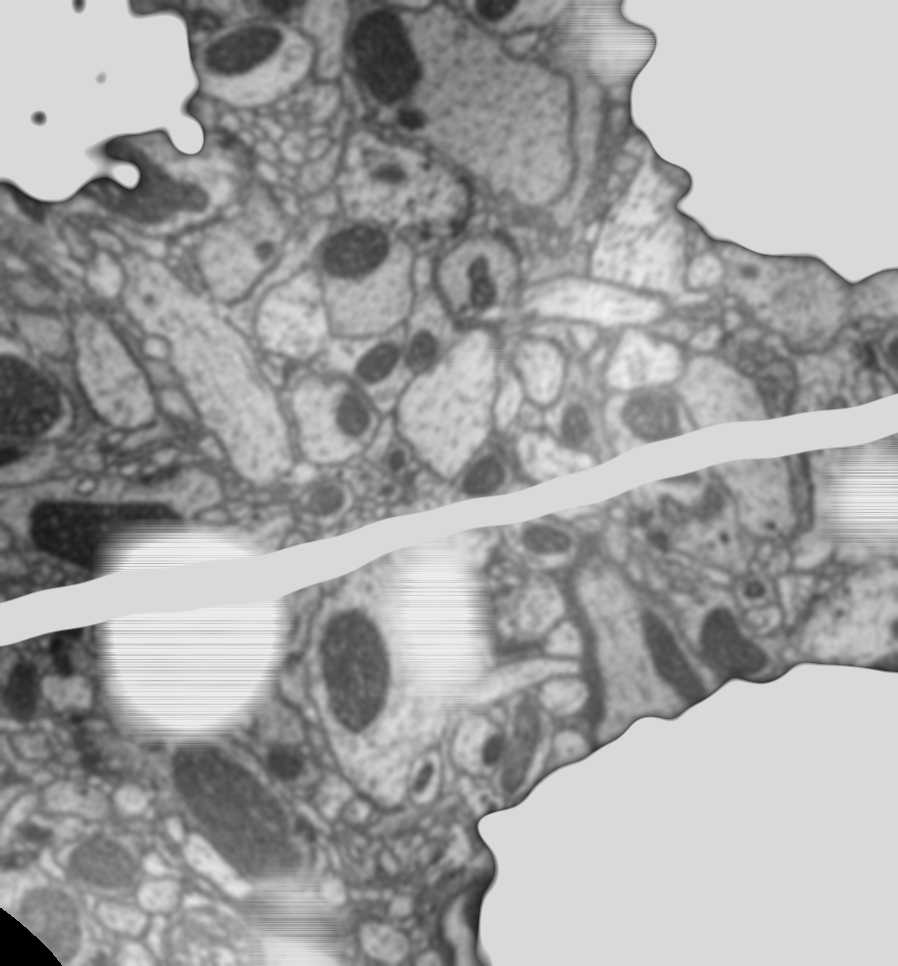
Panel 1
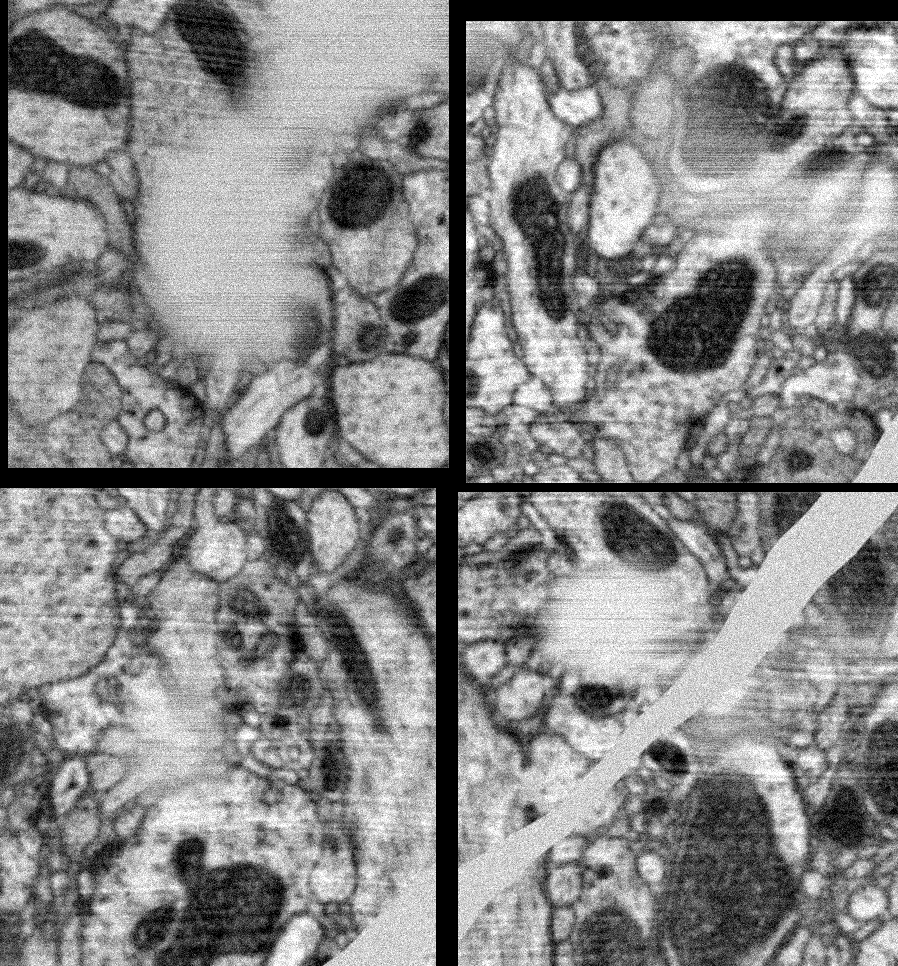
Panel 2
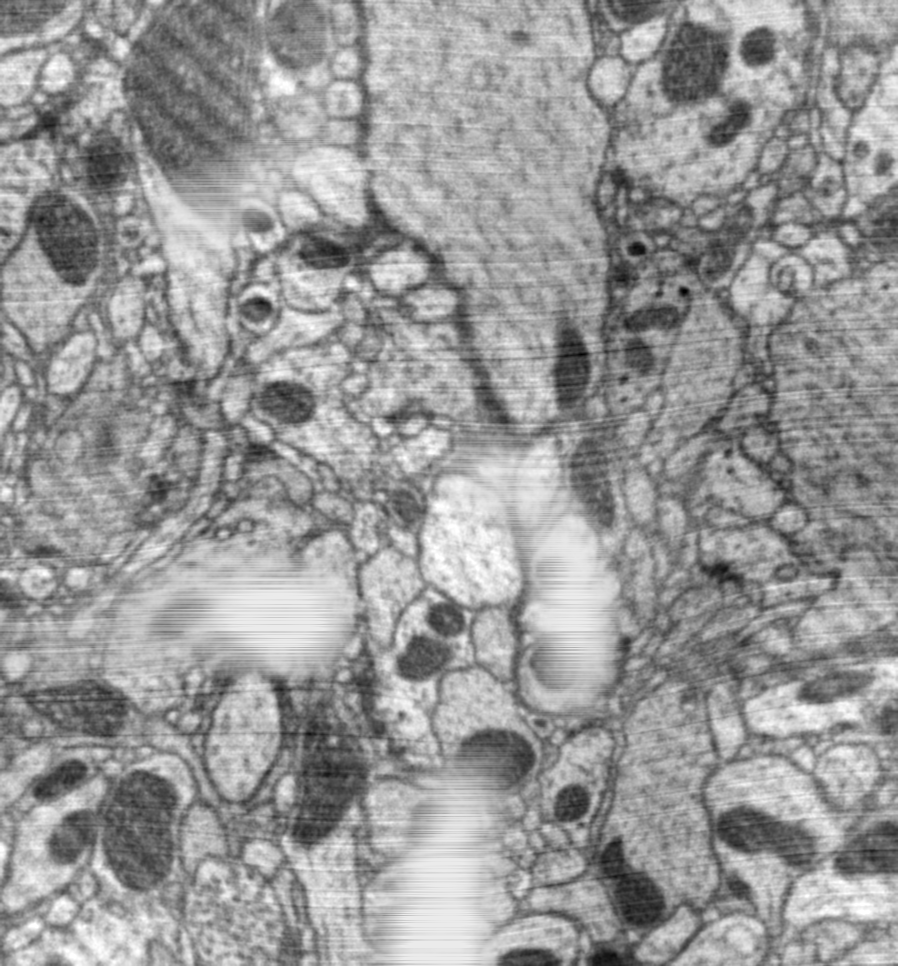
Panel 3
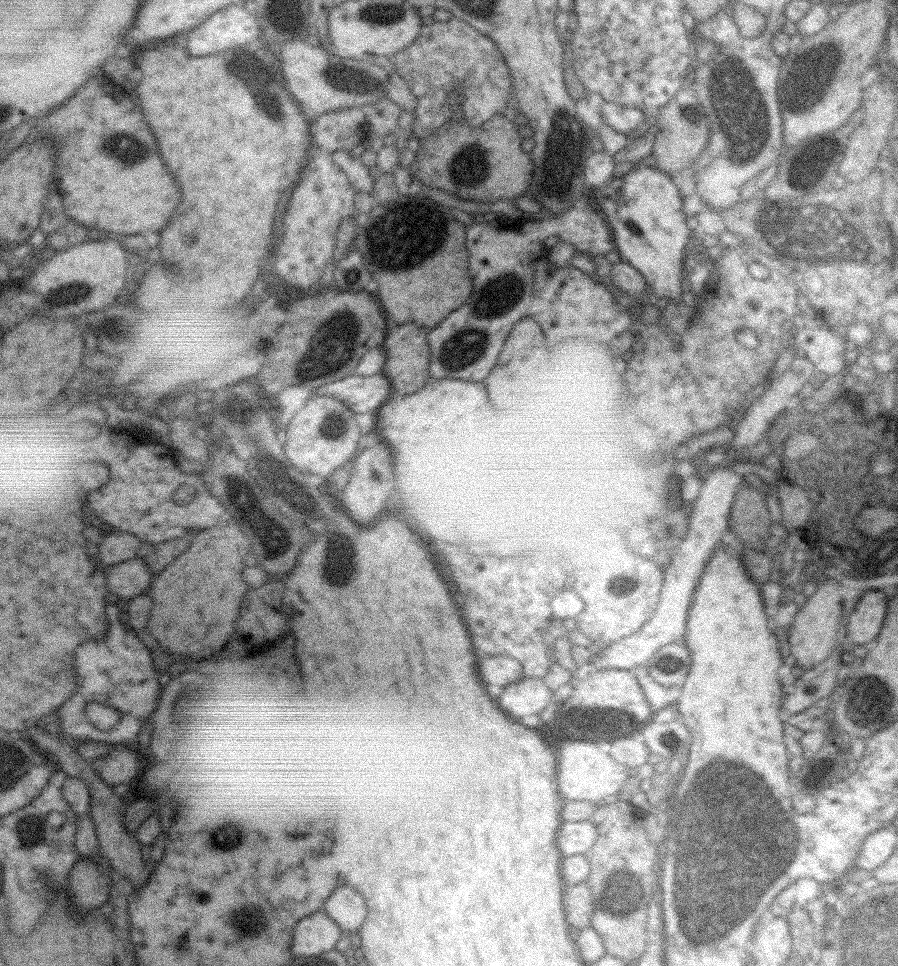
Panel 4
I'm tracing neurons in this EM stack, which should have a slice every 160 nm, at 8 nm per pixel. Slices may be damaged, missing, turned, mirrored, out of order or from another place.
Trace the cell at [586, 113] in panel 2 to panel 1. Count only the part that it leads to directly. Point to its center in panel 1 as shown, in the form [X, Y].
[105, 275]

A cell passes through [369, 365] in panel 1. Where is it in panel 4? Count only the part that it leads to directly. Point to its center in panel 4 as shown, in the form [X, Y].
[510, 281]

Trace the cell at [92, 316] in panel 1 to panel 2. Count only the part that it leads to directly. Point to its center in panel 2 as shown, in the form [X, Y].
[624, 197]

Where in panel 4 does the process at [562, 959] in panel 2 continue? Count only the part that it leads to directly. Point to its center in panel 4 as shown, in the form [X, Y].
[578, 906]

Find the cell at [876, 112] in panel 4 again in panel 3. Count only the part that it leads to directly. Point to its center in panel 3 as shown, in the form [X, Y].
[11, 782]

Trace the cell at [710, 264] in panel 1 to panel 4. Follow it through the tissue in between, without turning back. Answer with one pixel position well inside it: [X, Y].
[117, 548]

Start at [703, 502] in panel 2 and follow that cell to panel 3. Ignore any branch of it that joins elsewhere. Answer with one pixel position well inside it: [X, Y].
[187, 445]

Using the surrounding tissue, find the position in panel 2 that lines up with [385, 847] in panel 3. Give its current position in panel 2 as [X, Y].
[475, 143]

